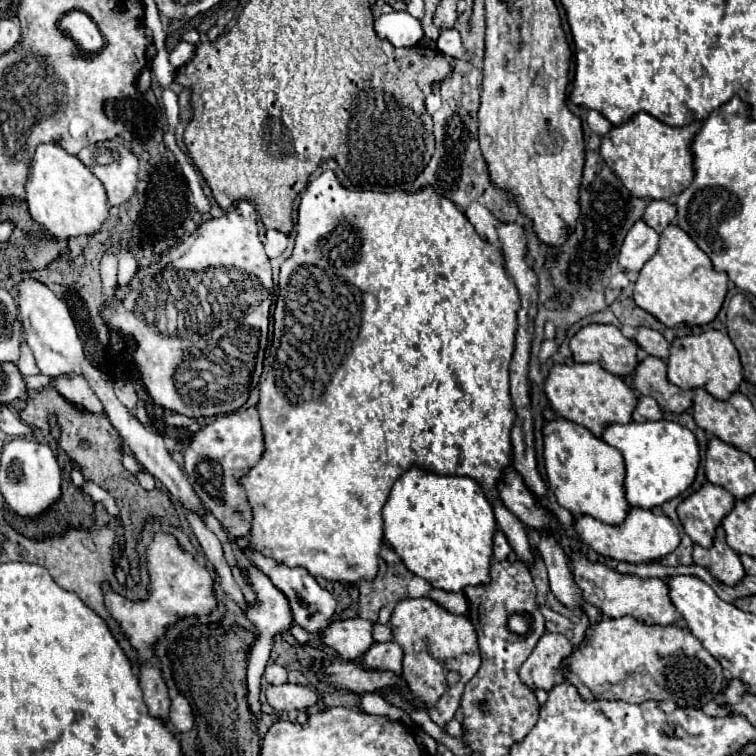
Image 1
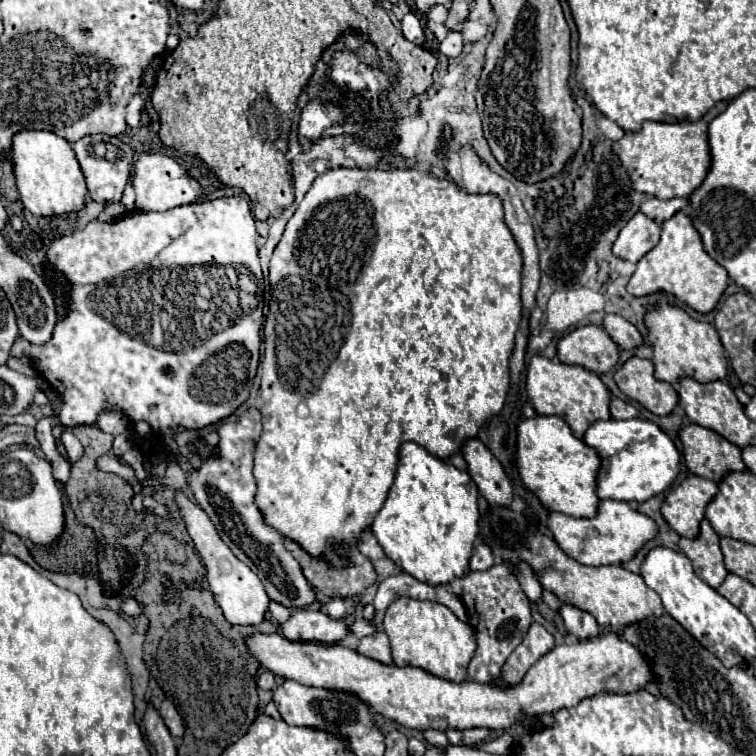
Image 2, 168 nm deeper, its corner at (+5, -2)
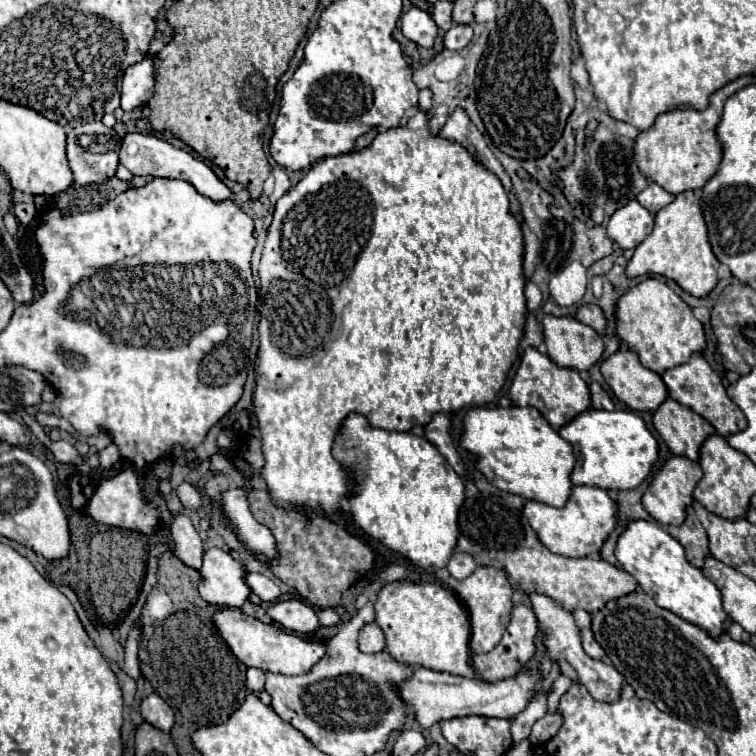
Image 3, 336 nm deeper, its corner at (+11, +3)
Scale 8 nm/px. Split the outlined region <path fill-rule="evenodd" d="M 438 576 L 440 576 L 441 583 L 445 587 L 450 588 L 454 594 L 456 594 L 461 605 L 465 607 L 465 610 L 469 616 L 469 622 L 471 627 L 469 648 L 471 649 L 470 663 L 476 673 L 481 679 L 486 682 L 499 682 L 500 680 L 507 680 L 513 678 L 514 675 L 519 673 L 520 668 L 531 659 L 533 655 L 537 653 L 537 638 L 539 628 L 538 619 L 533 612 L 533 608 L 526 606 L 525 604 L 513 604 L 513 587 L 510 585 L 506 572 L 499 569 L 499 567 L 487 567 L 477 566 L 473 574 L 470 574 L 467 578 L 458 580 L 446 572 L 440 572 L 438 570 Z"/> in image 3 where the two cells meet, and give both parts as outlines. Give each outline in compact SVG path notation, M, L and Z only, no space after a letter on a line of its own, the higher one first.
M477 566L473 574L462 580L458 580L446 572L440 572L440 570L438 570L438 576L442 580L441 583L456 594L468 613L471 627L469 641L471 653L483 654L492 651L506 631L513 606L514 589L508 581L506 572L499 567Z
M513 604L510 612L510 621L500 642L490 652L483 654L473 653L470 659L471 666L480 678L486 680L486 682L493 683L513 678L514 675L519 673L520 668L530 658L533 659L533 655L537 653L536 636L538 636L538 632L538 619L536 619L533 608L525 604Z

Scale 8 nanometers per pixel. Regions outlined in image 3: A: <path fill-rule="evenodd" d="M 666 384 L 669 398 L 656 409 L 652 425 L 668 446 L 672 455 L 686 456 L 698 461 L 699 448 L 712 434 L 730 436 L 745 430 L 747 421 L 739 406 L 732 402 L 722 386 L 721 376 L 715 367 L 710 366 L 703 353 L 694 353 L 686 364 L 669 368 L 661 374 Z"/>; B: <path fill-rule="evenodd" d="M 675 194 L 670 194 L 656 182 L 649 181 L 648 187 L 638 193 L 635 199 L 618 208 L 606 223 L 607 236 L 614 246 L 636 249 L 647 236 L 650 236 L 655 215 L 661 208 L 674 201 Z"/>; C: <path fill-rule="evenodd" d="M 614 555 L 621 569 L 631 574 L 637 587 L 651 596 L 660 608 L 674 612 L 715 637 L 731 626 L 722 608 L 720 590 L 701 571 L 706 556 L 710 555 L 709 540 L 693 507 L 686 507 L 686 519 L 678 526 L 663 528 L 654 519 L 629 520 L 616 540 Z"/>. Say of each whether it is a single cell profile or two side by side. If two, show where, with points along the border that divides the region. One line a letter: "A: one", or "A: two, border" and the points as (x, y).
A: two, border (669, 397), (699, 413), (717, 433)
B: two, border (634, 199), (644, 207), (654, 215)
C: two, border (663, 528), (681, 545), (685, 557), (700, 569)

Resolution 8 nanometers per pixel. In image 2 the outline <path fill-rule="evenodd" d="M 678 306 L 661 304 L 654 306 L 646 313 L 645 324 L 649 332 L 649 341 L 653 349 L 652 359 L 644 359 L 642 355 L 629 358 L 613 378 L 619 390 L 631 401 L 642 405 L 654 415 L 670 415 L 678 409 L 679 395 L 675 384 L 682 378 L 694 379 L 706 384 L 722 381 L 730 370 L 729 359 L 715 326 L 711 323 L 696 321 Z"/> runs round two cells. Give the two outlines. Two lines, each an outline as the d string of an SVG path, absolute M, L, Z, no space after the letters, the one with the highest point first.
M661 304L646 313L645 324L654 351L651 361L655 376L659 381L673 385L682 378L694 379L702 384L722 381L728 376L730 364L715 326L696 321L686 312L678 306Z
M640 354L629 358L613 378L622 393L654 415L670 415L678 409L679 395L675 386L659 381L652 361Z

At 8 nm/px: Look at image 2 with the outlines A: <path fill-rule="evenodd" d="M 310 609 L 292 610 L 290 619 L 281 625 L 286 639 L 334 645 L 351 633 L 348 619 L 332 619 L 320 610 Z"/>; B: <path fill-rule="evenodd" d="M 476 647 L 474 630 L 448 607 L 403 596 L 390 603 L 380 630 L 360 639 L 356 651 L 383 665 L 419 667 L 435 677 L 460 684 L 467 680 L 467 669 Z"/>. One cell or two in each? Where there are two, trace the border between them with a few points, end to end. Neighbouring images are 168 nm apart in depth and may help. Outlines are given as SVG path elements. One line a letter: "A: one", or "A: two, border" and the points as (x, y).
A: one
B: two, border (380, 629), (388, 637), (393, 663)

